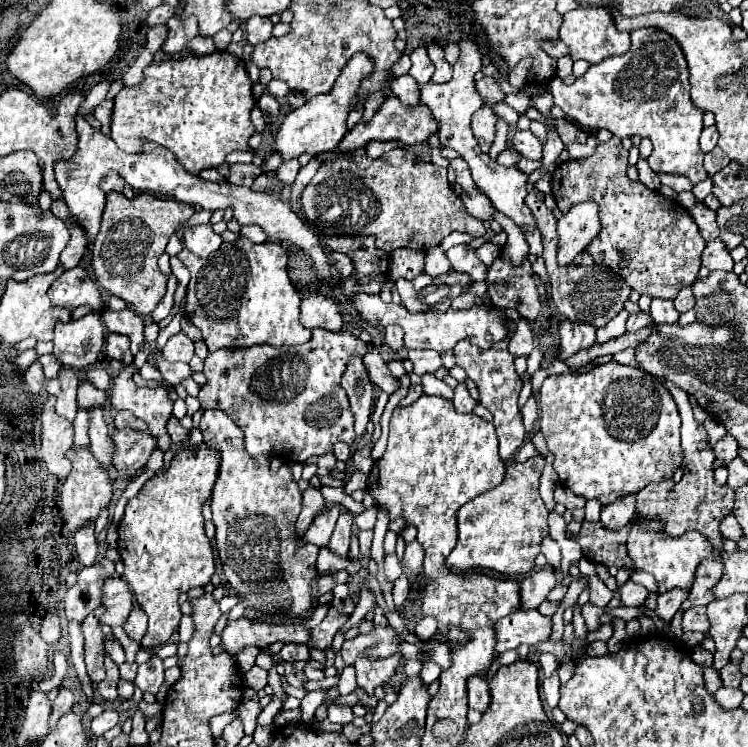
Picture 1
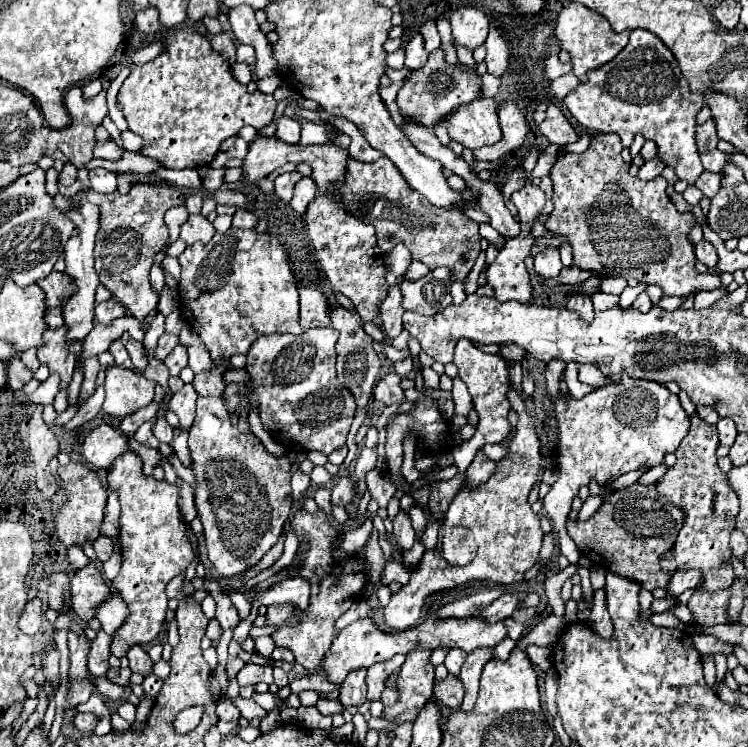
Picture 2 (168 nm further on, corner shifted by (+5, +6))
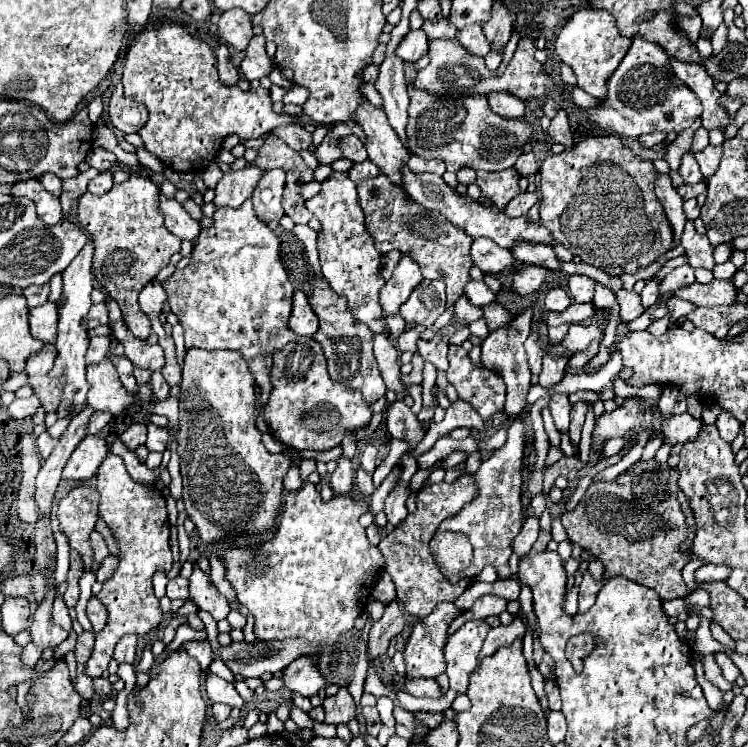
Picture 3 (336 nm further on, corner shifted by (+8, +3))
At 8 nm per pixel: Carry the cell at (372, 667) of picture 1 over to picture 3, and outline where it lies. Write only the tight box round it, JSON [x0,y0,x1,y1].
[323,688,355,726]

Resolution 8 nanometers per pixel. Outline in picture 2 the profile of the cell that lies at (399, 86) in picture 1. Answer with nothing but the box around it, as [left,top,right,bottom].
[386,48,405,69]

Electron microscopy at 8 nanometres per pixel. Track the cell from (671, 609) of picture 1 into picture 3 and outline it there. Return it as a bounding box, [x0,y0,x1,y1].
[695,564,731,582]

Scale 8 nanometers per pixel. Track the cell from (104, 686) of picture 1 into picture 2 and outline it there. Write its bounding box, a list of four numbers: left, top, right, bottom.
[88,629,112,677]

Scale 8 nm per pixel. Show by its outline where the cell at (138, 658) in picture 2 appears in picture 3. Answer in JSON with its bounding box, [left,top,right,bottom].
[115,634,137,664]

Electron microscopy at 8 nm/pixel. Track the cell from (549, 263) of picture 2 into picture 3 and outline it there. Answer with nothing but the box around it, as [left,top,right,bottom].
[511,266,549,296]

